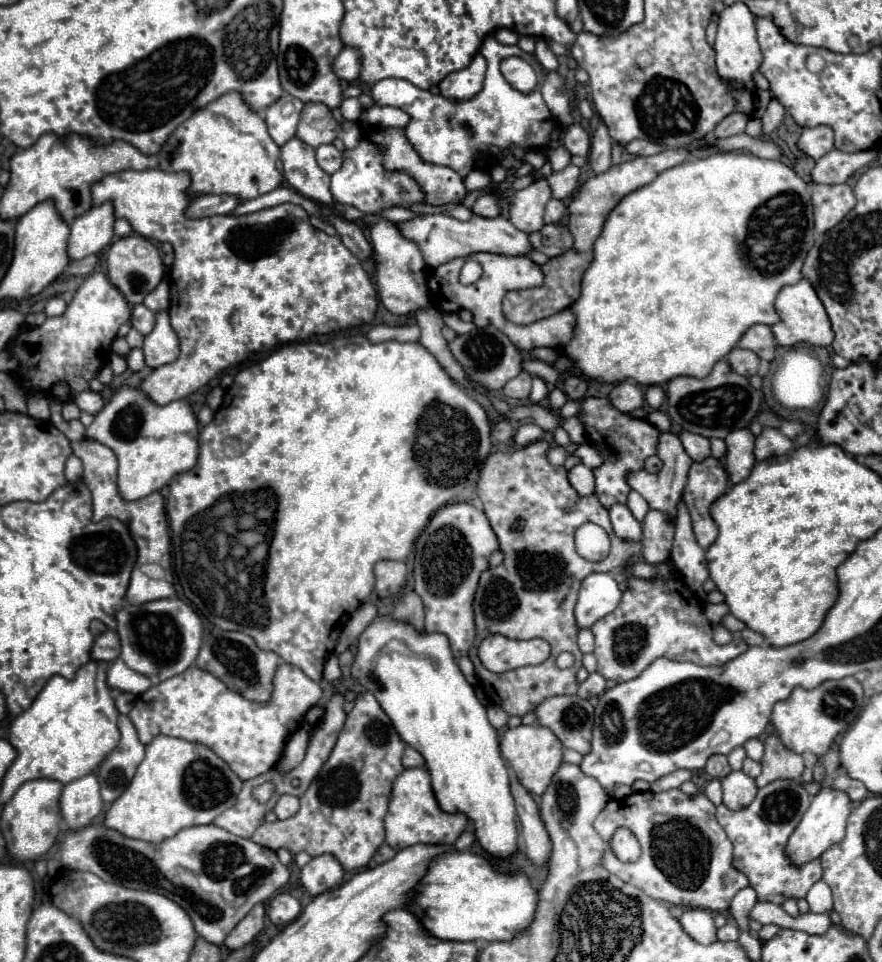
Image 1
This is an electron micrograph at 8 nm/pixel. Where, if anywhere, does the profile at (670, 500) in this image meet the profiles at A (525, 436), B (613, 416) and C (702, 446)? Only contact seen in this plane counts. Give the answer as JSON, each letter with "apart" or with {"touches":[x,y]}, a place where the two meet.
{"A":"apart","B":{"touches":[629,475]},"C":{"touches":[683,447]}}

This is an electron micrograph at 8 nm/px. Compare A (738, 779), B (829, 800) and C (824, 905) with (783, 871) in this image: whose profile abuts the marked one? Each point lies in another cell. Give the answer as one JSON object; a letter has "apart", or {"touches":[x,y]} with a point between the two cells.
{"A":{"touches":[744,806]},"B":{"touches":[789,837]},"C":{"touches":[811,887]}}

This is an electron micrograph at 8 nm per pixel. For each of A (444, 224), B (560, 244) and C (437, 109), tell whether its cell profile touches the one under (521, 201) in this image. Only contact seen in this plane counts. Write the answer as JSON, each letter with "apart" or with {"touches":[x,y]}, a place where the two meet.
{"A":{"touches":[517,227]},"B":{"touches":[537,230]},"C":"apart"}

